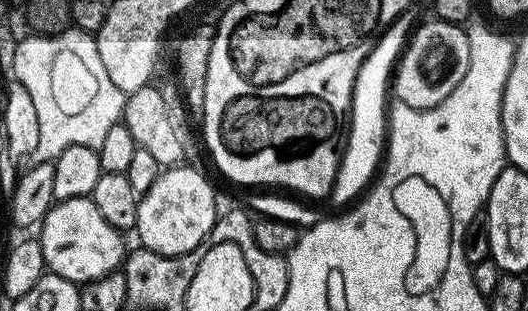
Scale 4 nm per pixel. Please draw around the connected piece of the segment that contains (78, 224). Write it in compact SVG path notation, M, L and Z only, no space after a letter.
M90 197L56 201L43 216L37 232L44 266L50 272L76 283L100 280L116 272L125 260L124 234L101 219L101 211L97 211Z

